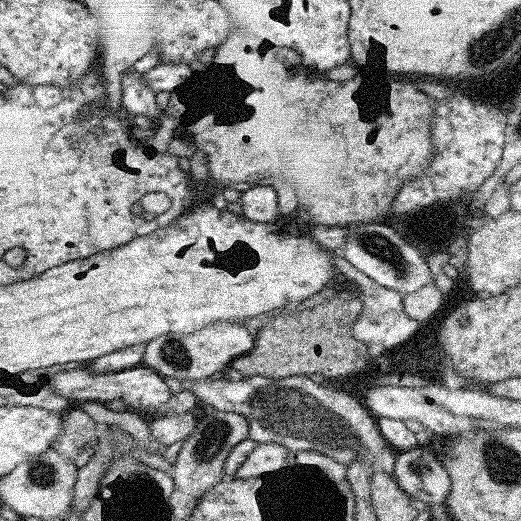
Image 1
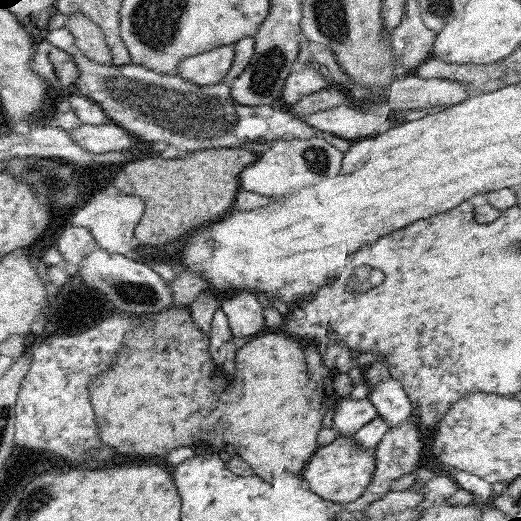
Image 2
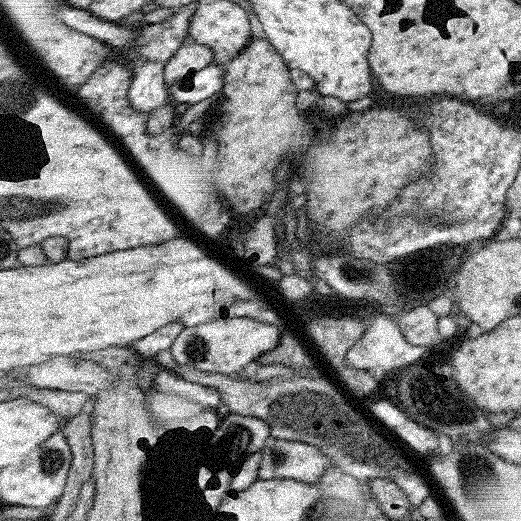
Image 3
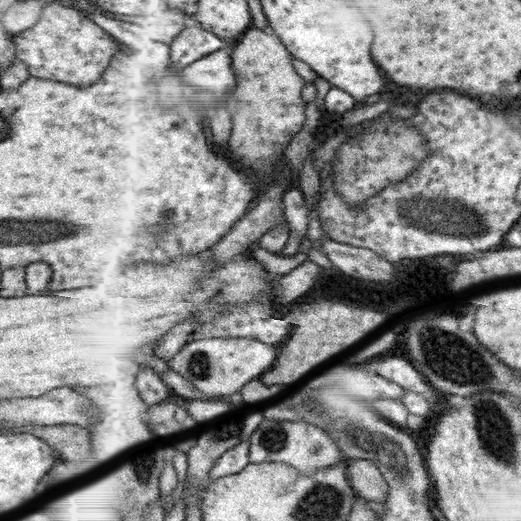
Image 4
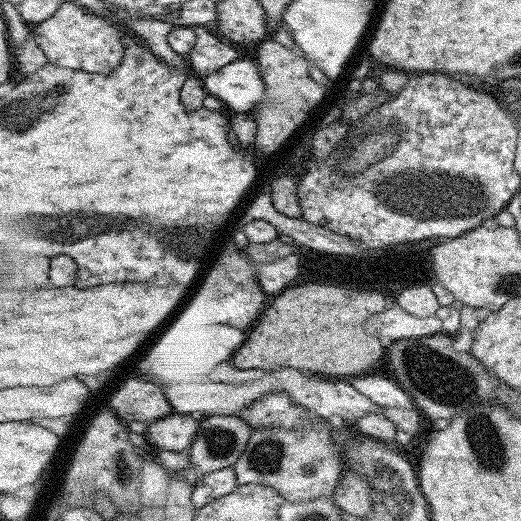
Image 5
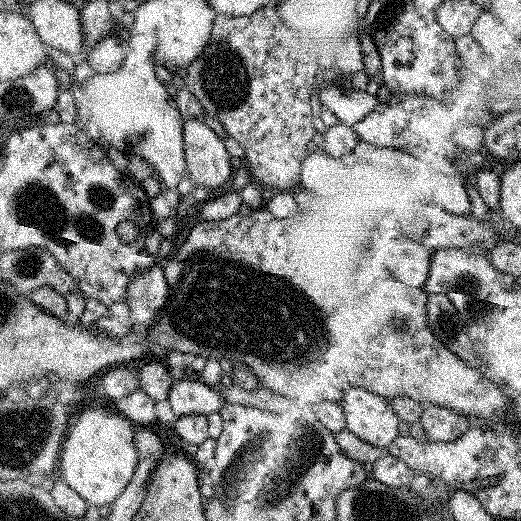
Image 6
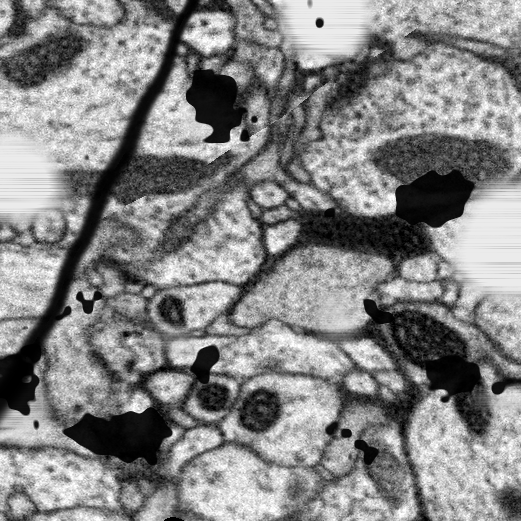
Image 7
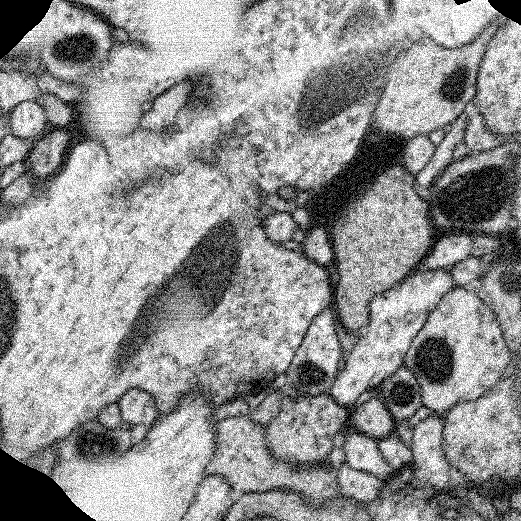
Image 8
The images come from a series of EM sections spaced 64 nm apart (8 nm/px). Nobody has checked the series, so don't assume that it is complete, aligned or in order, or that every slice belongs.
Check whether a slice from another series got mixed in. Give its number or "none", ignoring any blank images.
6

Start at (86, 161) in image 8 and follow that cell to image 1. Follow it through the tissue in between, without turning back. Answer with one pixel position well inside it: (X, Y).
(166, 78)

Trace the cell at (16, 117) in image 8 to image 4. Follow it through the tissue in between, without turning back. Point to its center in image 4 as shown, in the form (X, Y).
(224, 10)

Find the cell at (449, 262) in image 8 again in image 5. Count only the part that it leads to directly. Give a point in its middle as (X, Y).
(386, 392)

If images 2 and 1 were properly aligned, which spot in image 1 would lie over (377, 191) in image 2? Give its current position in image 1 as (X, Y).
(124, 293)

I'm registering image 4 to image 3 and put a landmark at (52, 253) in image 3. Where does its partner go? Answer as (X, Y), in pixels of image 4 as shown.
(31, 280)

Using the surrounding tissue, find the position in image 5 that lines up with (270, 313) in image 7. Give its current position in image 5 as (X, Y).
(273, 354)

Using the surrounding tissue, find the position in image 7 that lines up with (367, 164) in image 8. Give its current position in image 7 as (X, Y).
(376, 232)

